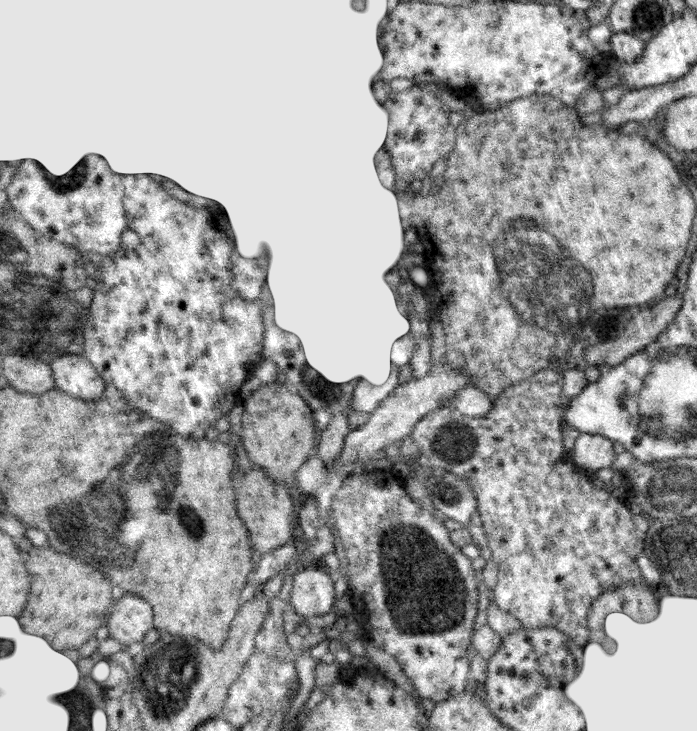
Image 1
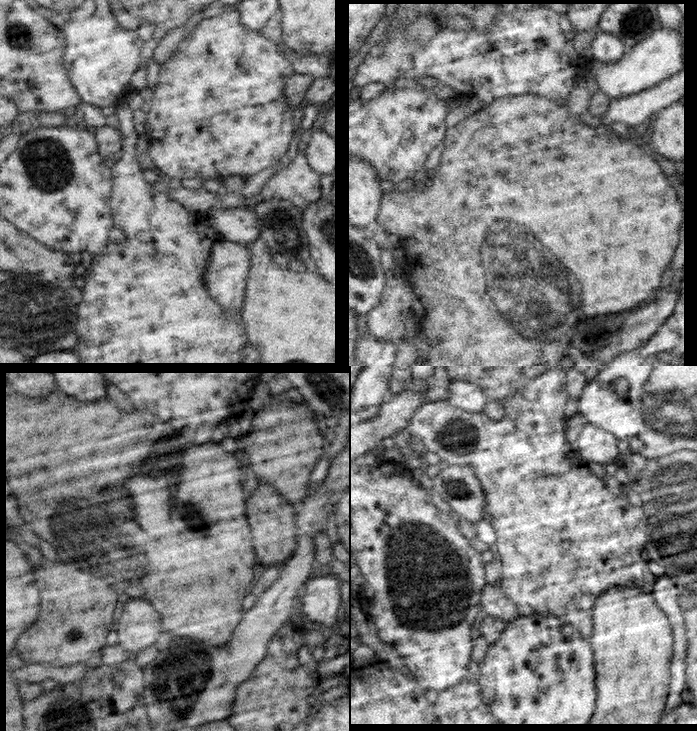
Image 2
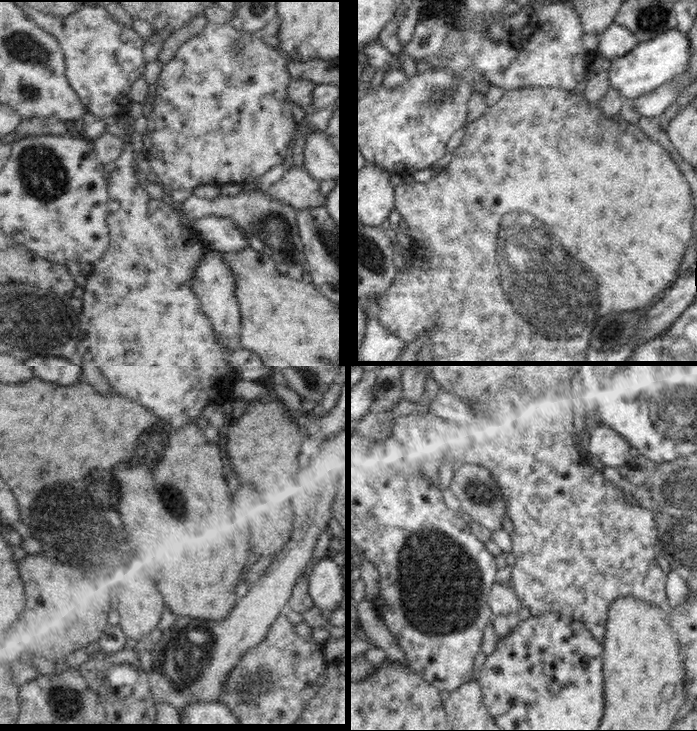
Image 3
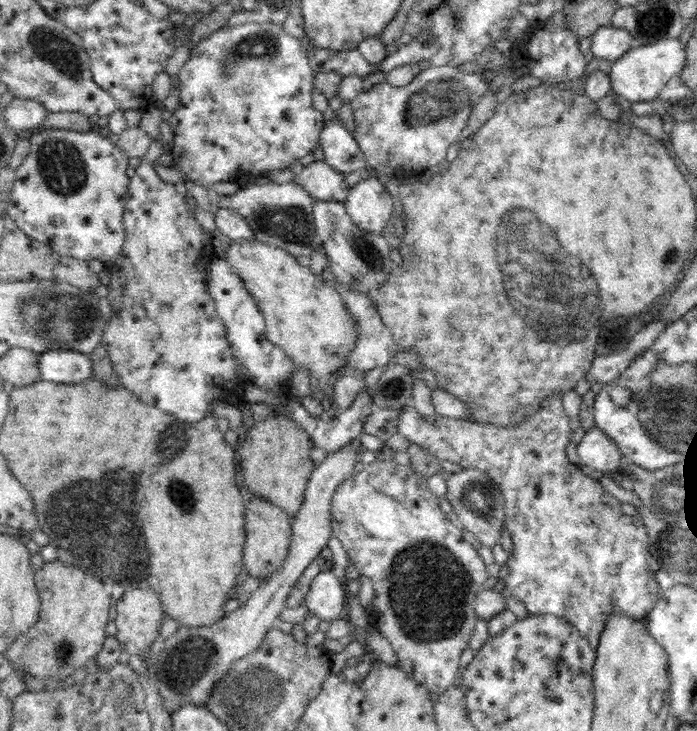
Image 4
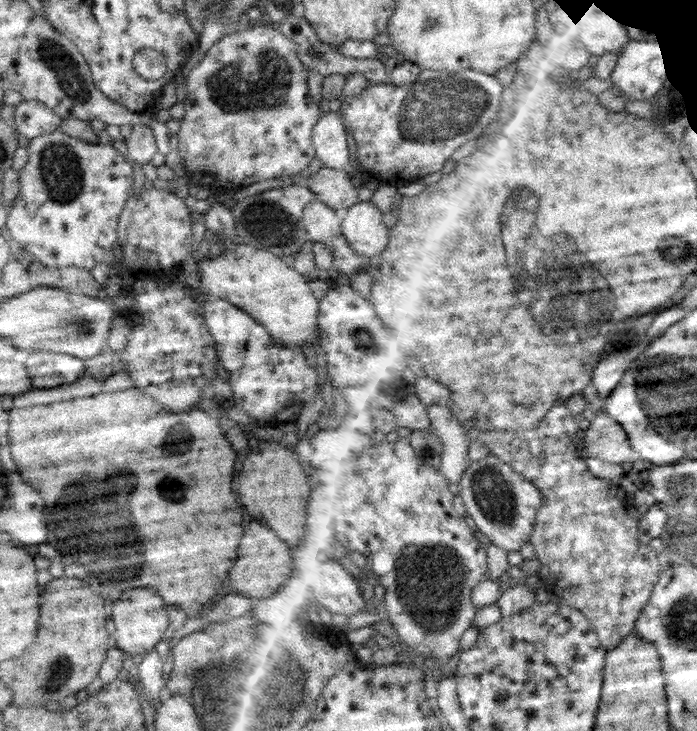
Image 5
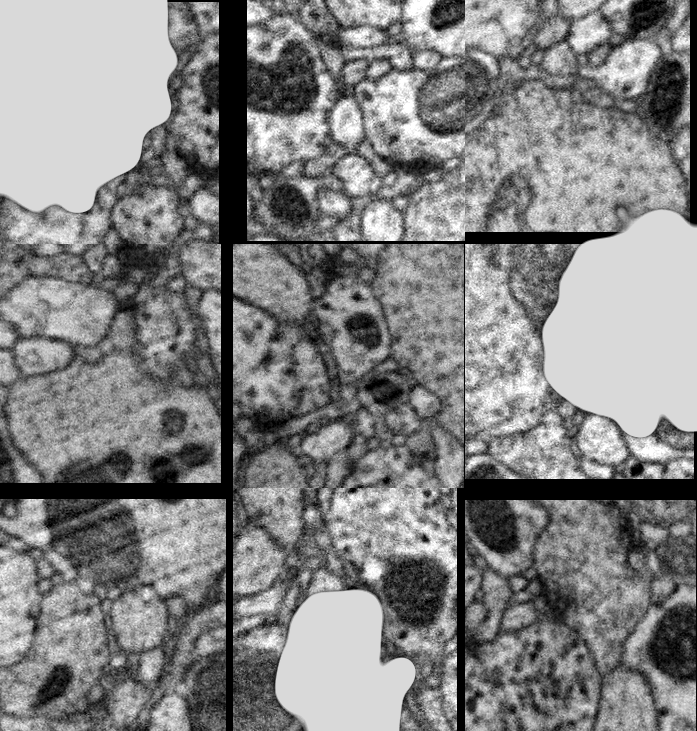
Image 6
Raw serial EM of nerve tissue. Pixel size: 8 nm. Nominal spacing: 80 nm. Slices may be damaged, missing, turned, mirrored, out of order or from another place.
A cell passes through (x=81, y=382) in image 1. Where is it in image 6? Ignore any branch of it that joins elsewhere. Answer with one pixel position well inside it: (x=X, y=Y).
(x=37, y=355)

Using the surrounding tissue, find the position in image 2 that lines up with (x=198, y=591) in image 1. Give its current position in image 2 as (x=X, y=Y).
(x=204, y=598)

